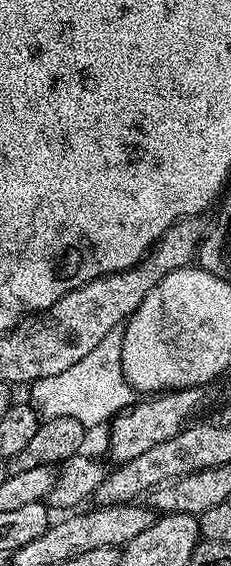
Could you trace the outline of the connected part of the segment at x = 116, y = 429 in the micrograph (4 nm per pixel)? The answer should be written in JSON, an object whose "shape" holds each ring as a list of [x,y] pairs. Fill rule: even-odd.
{"shape":[[[183,387],[177,391],[166,391],[155,397],[144,397],[141,401],[133,402],[126,411],[121,411],[111,420],[112,432],[108,435],[108,455],[113,464],[119,465],[126,461],[134,461],[154,445],[162,445],[162,441],[170,441],[178,432],[184,430],[197,418],[200,406],[204,403],[204,387]]]}

